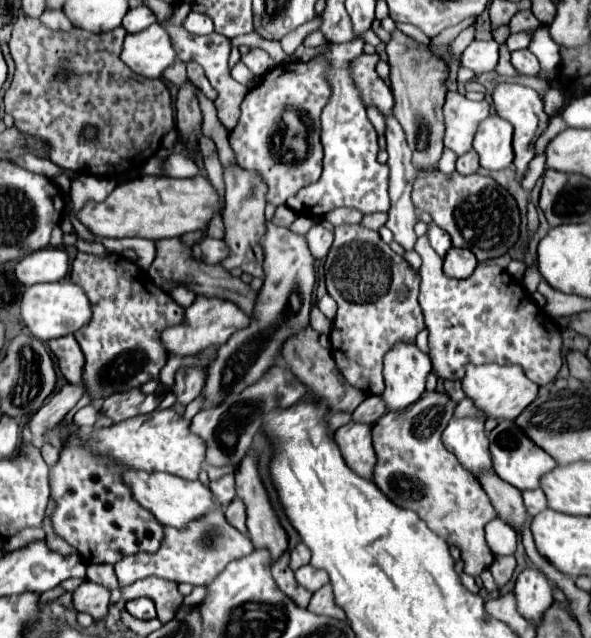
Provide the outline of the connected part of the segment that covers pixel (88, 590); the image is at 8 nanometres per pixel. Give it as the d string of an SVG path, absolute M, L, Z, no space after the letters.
M84 582L80 584L74 594L72 594L74 608L80 612L90 614L96 622L104 620L108 616L108 604L110 604L110 590L94 584L94 582Z

